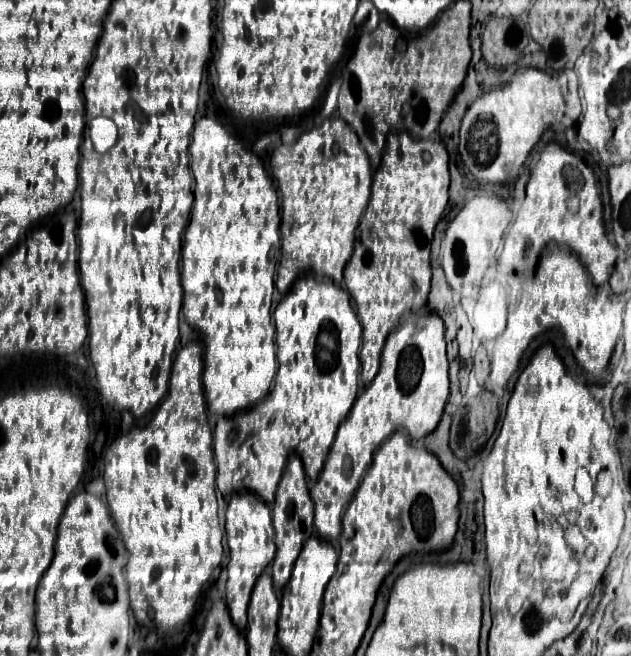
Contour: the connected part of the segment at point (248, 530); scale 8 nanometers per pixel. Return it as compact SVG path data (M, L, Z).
M251 492L233 494L229 500L227 516L225 516L225 530L229 542L229 564L227 564L227 606L233 624L245 632L247 628L247 604L251 598L251 590L265 568L275 558L275 532L271 524L271 508L259 500Z

